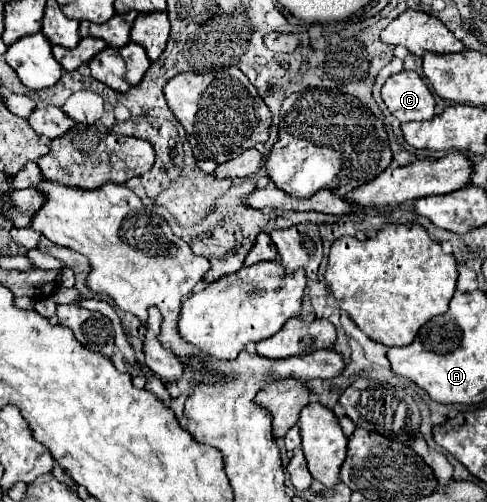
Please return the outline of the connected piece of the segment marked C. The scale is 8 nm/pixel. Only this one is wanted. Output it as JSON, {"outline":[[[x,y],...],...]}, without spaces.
{"outline":[[[402,71],[388,77],[380,93],[388,111],[402,123],[430,121],[434,117],[434,97],[414,71]]]}

